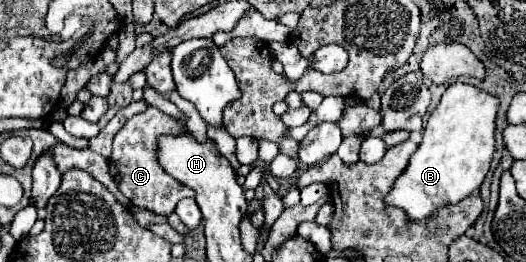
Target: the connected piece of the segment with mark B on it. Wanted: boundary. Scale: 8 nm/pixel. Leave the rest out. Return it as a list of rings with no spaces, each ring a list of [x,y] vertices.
[[[452,82],[424,126],[424,140],[420,148],[384,198],[386,204],[406,210],[410,220],[422,220],[444,204],[456,204],[478,190],[496,150],[494,126],[498,106],[500,100],[494,94],[472,84]]]

